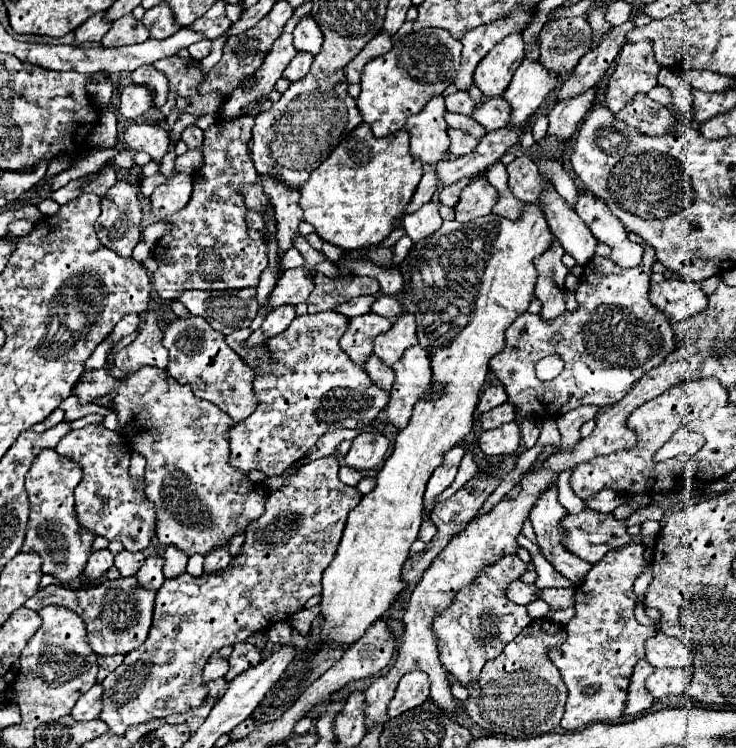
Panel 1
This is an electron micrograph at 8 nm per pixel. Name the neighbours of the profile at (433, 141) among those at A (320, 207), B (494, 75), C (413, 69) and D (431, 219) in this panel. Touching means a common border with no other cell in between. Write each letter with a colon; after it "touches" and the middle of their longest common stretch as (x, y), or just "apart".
A: touches (409, 147)
B: apart
C: touches (422, 110)
D: apart

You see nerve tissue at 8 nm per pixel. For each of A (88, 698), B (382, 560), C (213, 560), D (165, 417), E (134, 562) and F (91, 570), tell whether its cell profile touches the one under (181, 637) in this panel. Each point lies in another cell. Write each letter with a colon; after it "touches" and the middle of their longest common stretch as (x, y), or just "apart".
A: touches (102, 700)
B: touches (338, 544)
C: touches (220, 570)
D: touches (261, 515)
E: apart
F: apart

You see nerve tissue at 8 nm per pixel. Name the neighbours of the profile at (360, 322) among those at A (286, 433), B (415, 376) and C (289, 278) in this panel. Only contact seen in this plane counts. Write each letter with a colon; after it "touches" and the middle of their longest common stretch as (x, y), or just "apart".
A: touches (345, 352)
B: apart
C: apart

